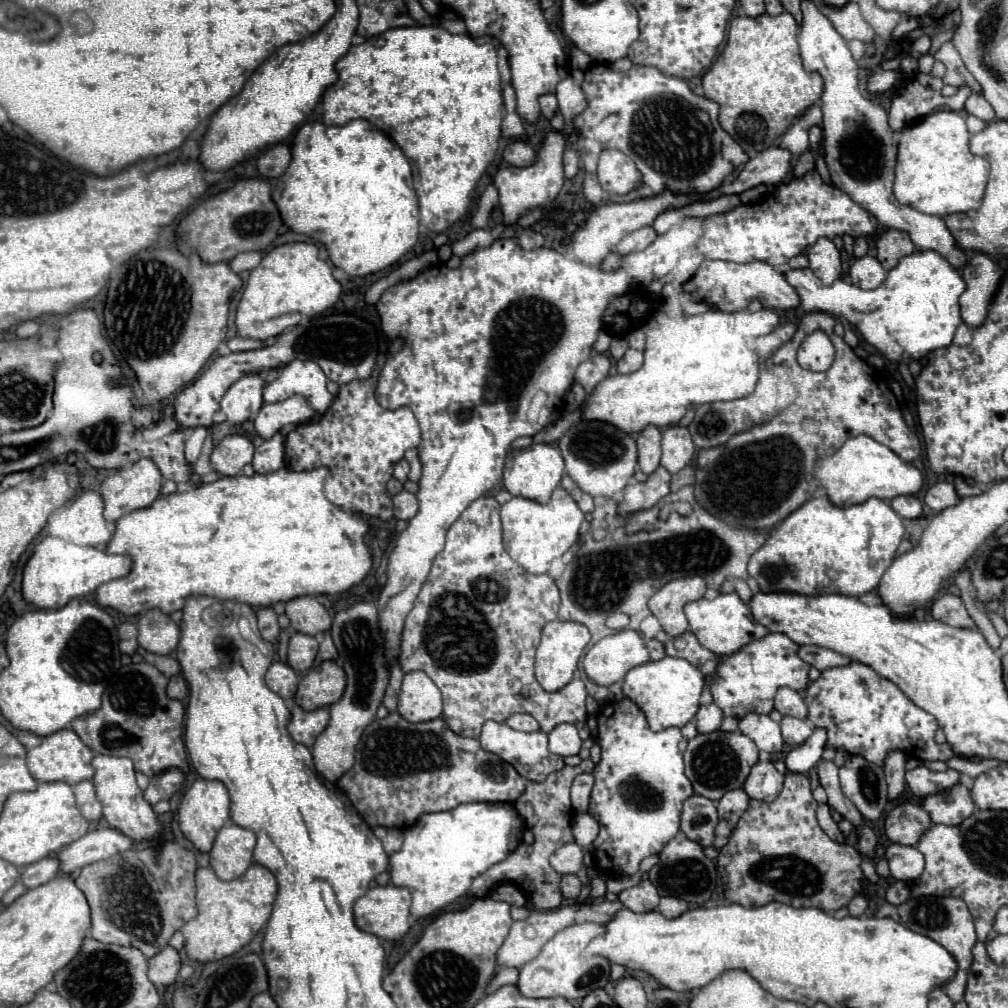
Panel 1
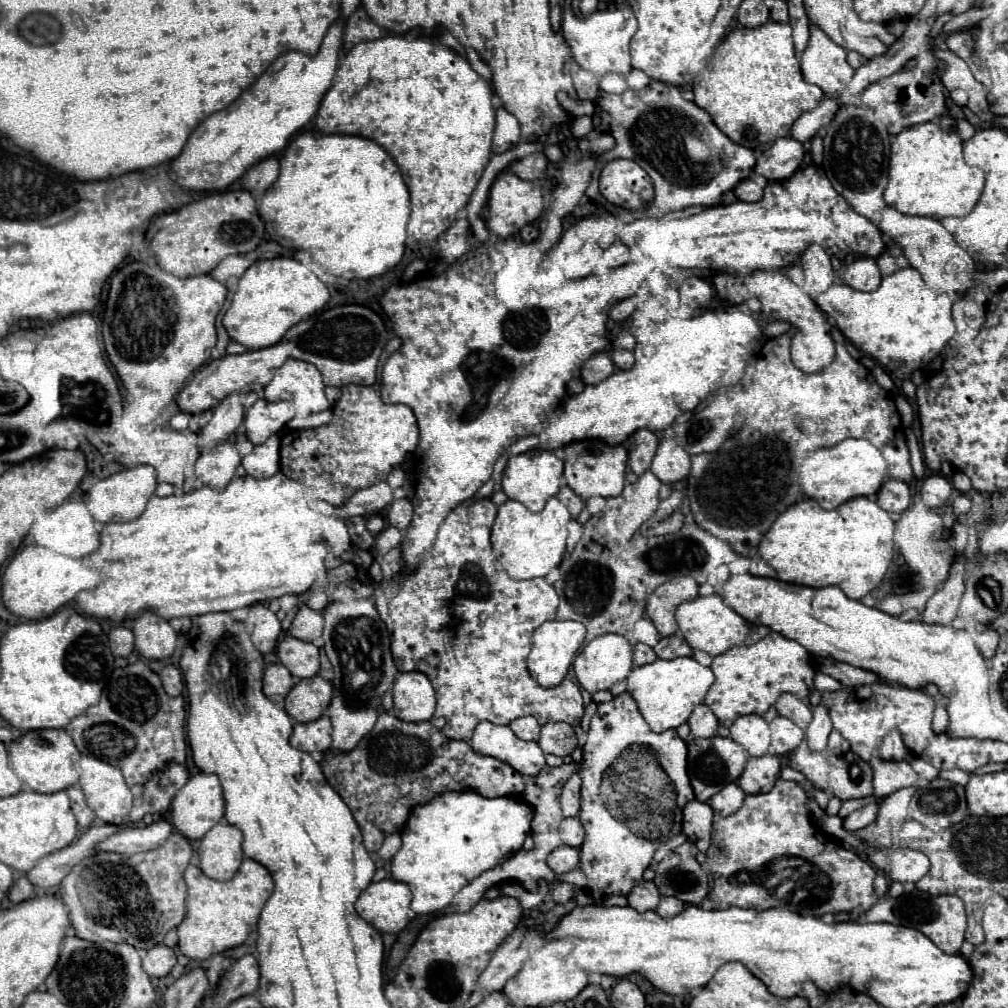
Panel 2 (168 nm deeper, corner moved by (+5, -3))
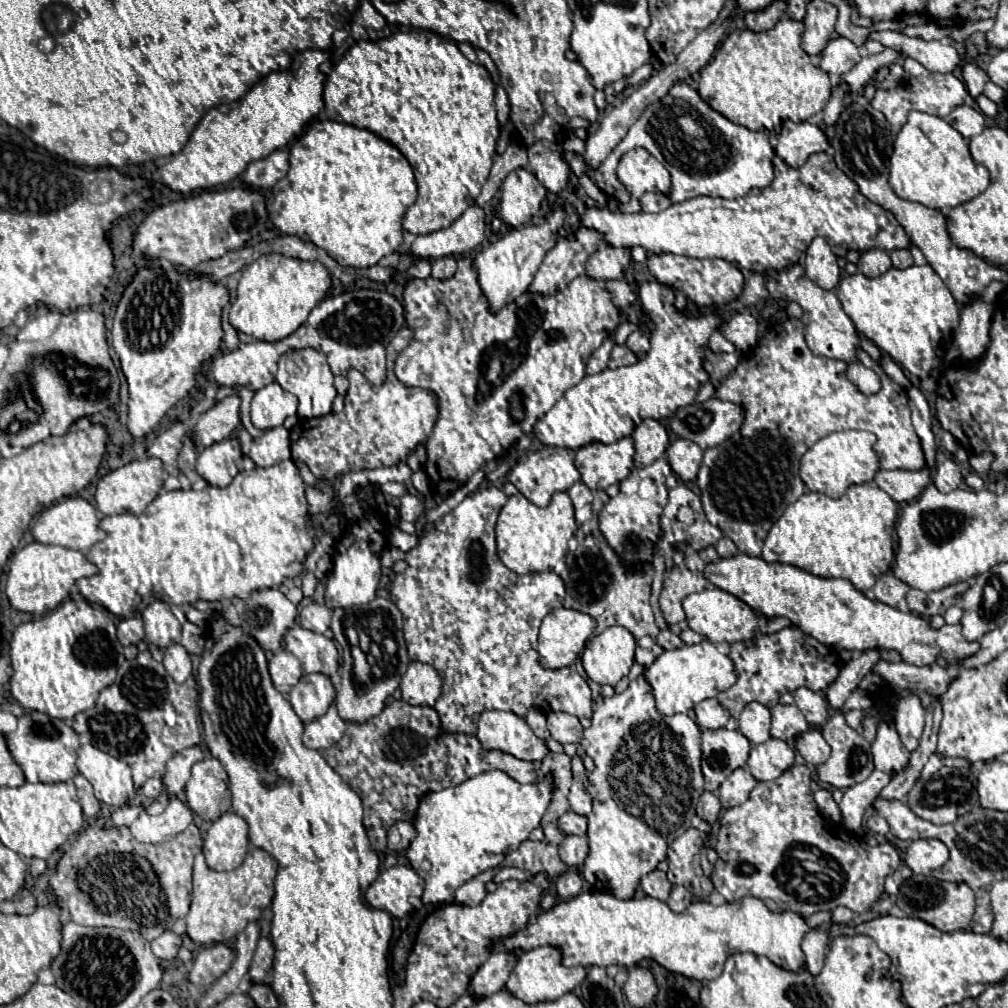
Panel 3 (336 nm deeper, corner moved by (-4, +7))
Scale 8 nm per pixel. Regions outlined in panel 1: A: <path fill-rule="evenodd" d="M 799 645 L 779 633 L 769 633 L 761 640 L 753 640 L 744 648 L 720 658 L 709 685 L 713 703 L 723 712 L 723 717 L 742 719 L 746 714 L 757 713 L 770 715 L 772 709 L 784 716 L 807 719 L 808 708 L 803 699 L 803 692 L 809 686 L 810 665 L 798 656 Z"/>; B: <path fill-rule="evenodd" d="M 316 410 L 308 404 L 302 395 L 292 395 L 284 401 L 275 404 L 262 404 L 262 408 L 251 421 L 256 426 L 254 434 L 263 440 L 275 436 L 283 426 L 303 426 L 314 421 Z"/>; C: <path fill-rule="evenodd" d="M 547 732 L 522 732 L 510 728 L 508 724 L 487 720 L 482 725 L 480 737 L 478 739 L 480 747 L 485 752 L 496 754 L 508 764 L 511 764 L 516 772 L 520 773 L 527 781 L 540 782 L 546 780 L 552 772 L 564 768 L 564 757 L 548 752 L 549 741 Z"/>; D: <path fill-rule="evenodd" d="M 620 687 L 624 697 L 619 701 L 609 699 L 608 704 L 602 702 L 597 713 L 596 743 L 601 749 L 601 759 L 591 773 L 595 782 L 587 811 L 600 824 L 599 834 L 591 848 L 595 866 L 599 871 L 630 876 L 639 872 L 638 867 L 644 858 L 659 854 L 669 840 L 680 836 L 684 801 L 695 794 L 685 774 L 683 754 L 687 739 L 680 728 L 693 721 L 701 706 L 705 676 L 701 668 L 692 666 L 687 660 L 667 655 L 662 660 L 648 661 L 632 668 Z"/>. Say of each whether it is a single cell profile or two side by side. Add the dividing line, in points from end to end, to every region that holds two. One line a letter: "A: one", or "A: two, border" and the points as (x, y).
A: two, border (802, 692), (787, 686), (780, 687), (772, 698), (773, 708)
B: one
C: one
D: two, border (624, 697), (628, 697), (644, 714), (652, 730), (673, 726), (679, 729)

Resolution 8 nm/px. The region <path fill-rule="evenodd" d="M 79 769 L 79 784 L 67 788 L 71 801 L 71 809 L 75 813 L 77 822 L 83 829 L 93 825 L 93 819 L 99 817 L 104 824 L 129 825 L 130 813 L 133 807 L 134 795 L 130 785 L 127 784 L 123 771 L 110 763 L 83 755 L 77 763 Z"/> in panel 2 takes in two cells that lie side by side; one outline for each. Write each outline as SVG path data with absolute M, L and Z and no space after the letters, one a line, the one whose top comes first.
M83 755L79 759L77 769L79 769L78 785L83 789L85 799L95 815L104 824L129 825L134 795L132 795L130 785L125 780L123 771L119 770L119 767L114 767L114 765L102 761L102 759L89 757L89 755Z
M72 785L72 787L67 788L67 793L70 797L71 809L73 809L79 825L81 825L83 829L91 827L91 825L93 825L93 819L95 819L96 815L91 807L89 807L81 786Z

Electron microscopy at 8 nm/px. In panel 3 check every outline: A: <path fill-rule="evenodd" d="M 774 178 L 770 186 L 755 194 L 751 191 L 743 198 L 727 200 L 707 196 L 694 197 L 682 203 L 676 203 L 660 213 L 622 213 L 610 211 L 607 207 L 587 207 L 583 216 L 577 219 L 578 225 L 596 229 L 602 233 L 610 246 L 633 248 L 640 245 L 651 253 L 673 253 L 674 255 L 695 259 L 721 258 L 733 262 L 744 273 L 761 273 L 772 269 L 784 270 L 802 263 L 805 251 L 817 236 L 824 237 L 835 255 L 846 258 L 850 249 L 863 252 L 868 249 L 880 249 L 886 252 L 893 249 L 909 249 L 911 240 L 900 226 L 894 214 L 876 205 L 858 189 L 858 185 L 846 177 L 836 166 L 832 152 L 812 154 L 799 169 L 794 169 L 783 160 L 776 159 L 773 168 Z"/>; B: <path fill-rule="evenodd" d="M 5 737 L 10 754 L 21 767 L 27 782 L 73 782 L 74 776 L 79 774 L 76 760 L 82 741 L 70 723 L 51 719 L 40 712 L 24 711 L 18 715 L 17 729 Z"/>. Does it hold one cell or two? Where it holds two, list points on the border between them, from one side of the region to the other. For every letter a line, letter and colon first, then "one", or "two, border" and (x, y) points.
A: one
B: one

